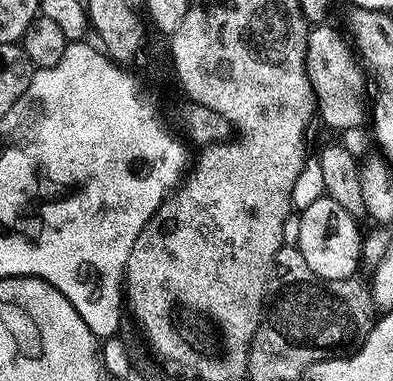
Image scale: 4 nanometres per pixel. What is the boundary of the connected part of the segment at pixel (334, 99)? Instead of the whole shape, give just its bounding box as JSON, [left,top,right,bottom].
[306,25,370,131]

